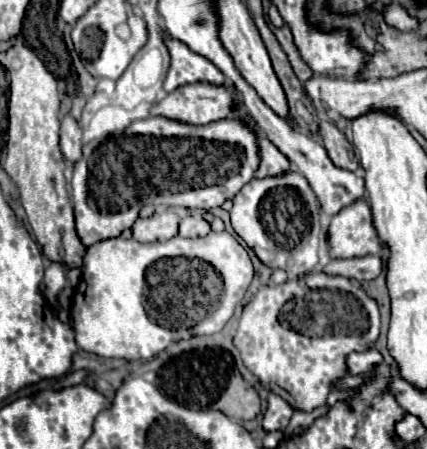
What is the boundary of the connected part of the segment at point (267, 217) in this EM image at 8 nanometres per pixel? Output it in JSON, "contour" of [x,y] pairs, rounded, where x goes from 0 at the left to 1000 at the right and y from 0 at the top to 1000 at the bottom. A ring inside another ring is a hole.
{"contour":[[[700,383],[672,388],[672,396],[593,396],[574,410],[546,441],[541,503],[630,597],[719,610],[747,584],[747,552],[756,543],[752,459]]]}

